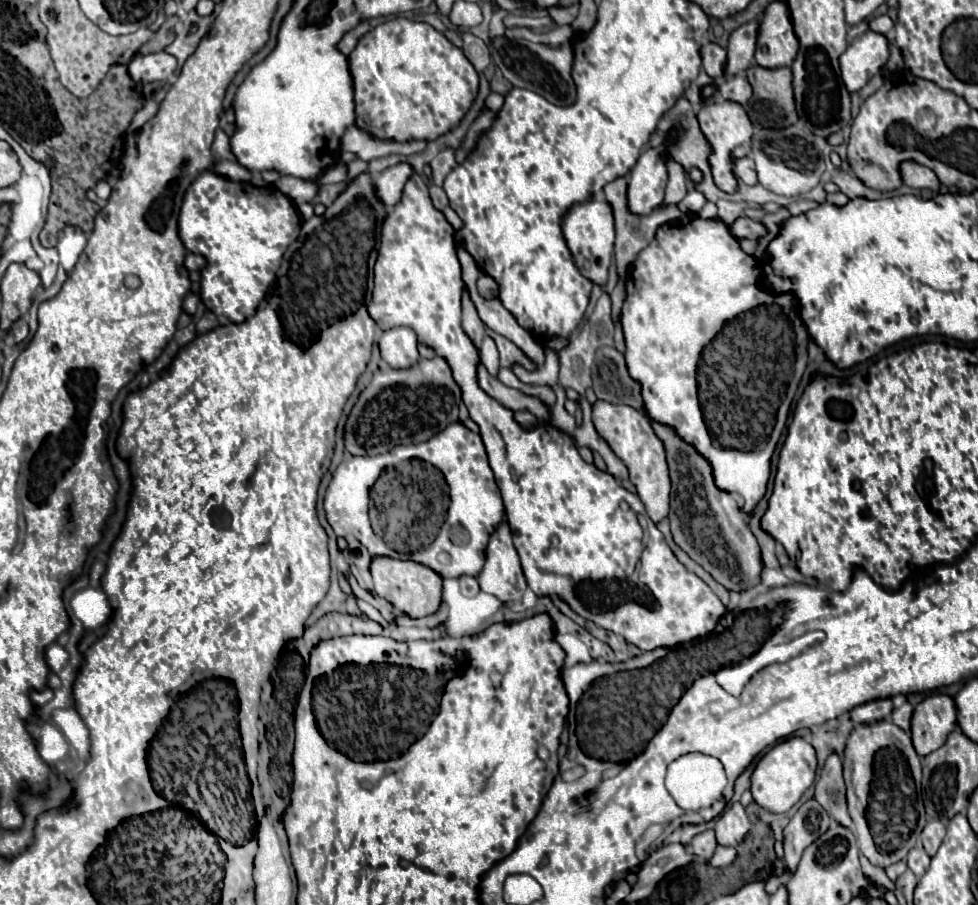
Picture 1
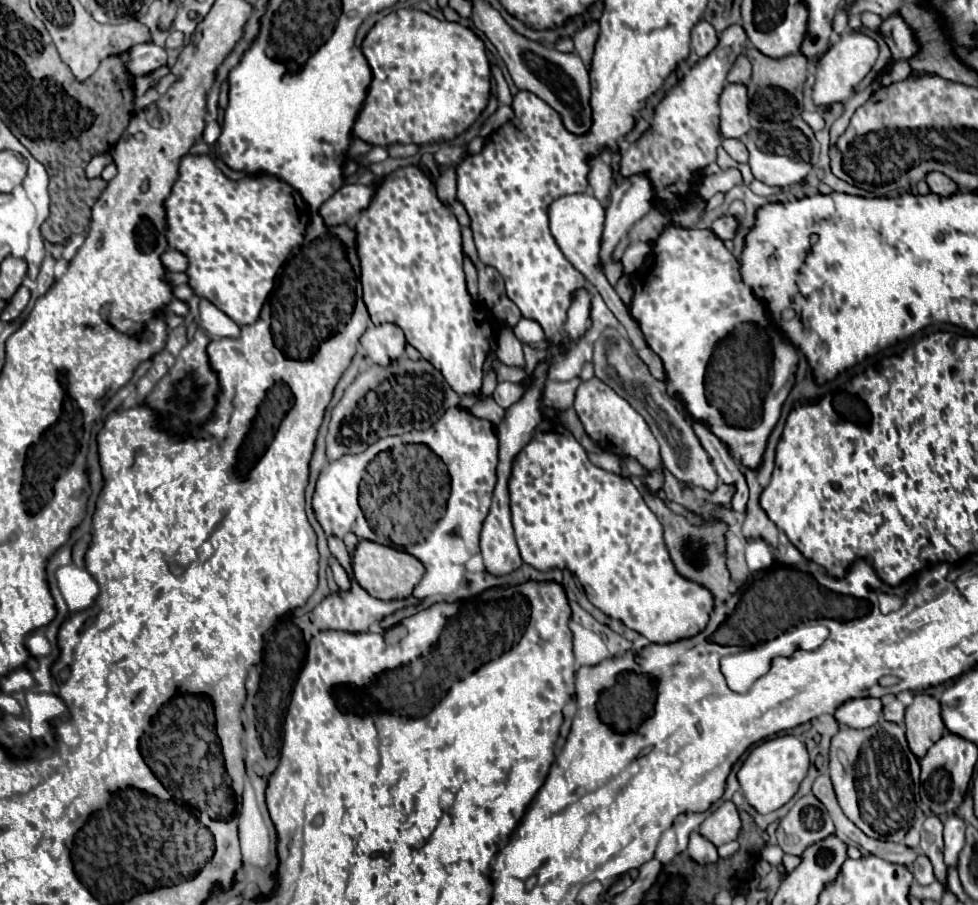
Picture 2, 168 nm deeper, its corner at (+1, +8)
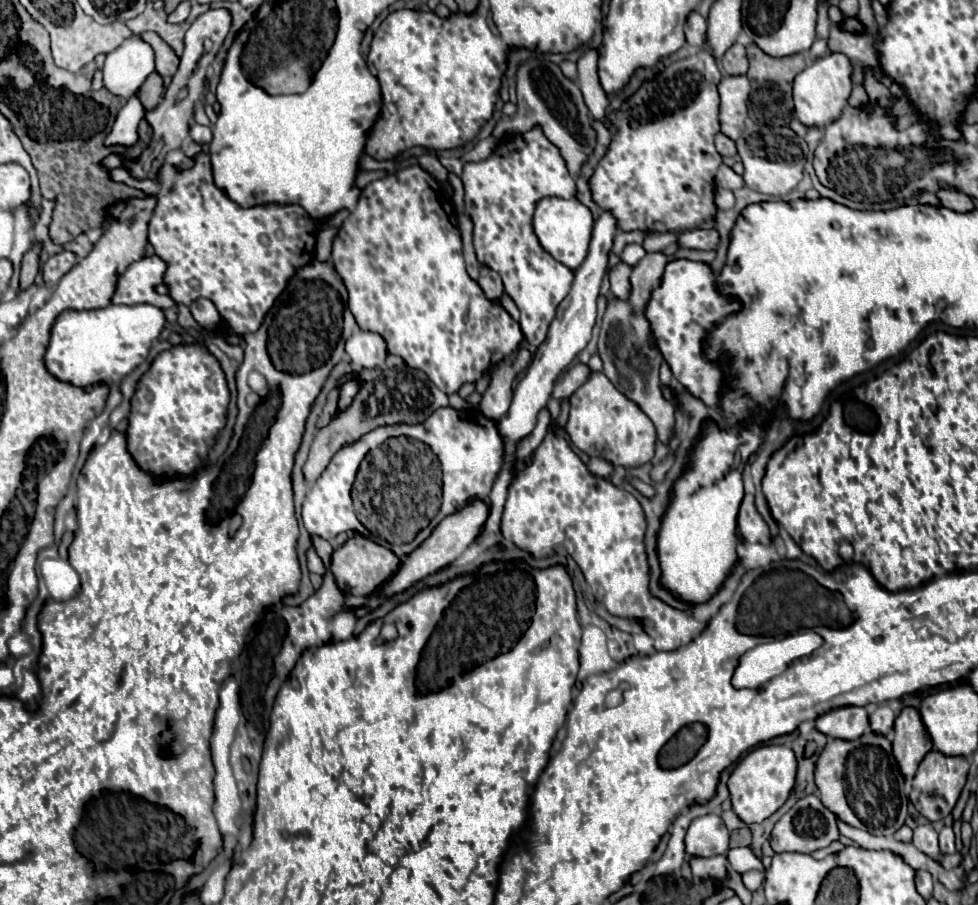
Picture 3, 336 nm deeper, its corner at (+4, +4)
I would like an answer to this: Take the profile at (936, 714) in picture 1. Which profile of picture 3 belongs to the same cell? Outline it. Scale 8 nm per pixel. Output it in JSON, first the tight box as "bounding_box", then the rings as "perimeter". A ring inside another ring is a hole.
{"bounding_box":[892,708,932,780],"perimeter":[[[904,708],[894,722],[892,754],[906,780],[916,774],[918,764],[932,750],[932,740],[920,720],[916,708]]]}

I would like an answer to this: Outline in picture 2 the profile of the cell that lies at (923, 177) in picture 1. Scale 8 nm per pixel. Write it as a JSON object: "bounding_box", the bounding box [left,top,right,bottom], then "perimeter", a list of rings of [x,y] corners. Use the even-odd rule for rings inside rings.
{"bounding_box":[925,172,959,196],"perimeter":[[[927,172],[925,182],[931,188],[931,192],[935,192],[939,196],[951,196],[951,194],[955,194],[959,190],[957,184],[951,178],[947,178],[945,174],[941,174],[941,172]]]}

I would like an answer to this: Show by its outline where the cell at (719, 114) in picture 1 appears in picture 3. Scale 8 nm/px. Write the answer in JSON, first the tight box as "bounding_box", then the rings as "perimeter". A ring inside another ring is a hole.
{"bounding_box":[718,76,750,140],"perimeter":[[[724,76],[718,84],[720,94],[720,130],[728,138],[736,140],[744,130],[748,116],[750,82],[746,76]]]}

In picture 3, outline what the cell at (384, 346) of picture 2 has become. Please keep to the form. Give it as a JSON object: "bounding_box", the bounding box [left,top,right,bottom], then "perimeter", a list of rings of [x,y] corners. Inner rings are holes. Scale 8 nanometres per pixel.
{"bounding_box":[346,328,388,368],"perimeter":[[[356,328],[354,334],[346,340],[346,354],[350,356],[354,366],[376,368],[386,360],[388,350],[382,336]]]}

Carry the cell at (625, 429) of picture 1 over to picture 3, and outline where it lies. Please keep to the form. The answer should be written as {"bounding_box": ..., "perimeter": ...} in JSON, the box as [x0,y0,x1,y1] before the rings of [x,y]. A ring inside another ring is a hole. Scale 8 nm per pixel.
{"bounding_box":[566,372,656,468],"perimeter":[[[592,372],[588,382],[584,382],[570,396],[570,418],[566,422],[566,432],[578,450],[624,468],[650,462],[656,450],[656,428],[652,420],[636,402],[618,392],[602,372]]]}

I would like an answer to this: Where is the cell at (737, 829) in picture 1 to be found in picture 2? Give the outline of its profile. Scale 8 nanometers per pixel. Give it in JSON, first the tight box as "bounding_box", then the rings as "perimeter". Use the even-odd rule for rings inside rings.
{"bounding_box":[699,800,741,846],"perimeter":[[[727,800],[699,826],[699,832],[715,846],[719,846],[735,840],[739,834],[739,828],[741,828],[741,818],[739,818],[737,806],[731,800]]]}

